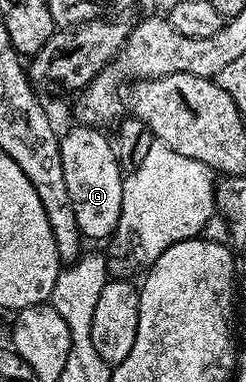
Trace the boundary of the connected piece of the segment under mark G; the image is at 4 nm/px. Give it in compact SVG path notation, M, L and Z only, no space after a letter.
M76 124L76 127L60 139L60 152L62 154L62 172L66 176L66 192L70 192L70 204L74 204L74 220L78 220L78 228L85 239L104 238L111 239L116 233L118 216L122 212L122 184L124 174L115 145L110 141L103 129L93 128L88 124Z

